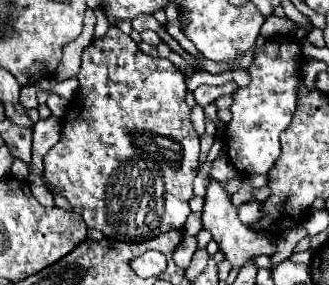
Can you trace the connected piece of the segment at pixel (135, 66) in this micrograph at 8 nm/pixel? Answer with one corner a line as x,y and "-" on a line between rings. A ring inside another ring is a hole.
118,27
108,29
108,33
100,39
94,39
82,53
82,67
78,73
78,93
72,97
66,115
64,115
64,125
62,125
62,135
60,141
44,155
44,177
48,181
48,185
52,187
52,191
56,195
62,195
70,207
80,213
86,221
88,227
94,227
98,231
102,231
108,239
116,239
116,241
148,241
152,237
158,237
166,231
172,229
182,229
188,215
190,215
190,207
188,201
192,199
192,179
196,177
198,171
198,153
200,153
200,137
190,121
190,109
184,101
186,97
186,75
168,59
156,59
150,57
146,53
142,53
138,49
138,45
130,39
130,35
122,33

